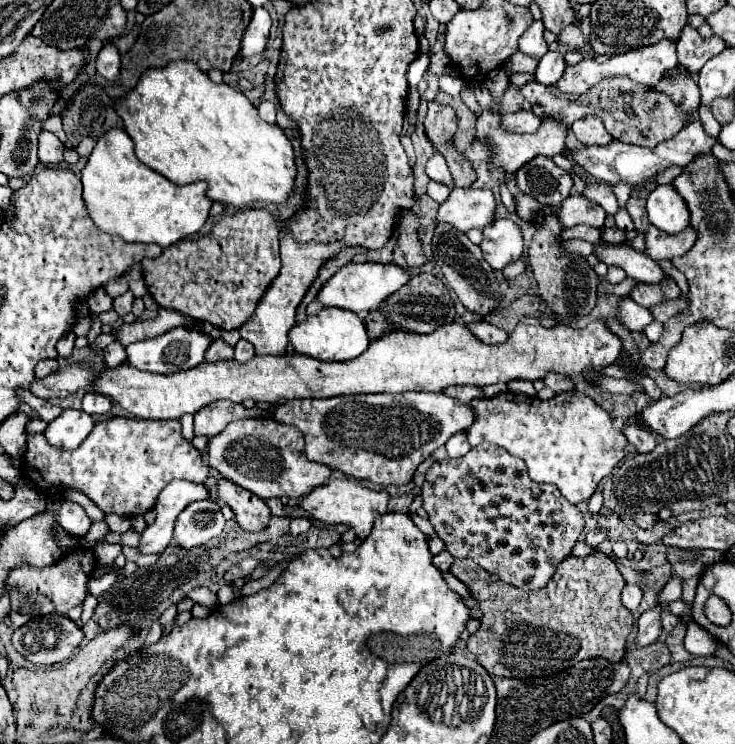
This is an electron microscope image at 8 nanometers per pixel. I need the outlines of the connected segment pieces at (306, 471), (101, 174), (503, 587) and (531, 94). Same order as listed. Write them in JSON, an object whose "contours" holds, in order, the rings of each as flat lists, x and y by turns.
{"contours":[[[270,417,232,421,222,433,210,437,208,457,212,469,264,501,274,497,304,499,304,495,314,487,324,485,332,475,332,469,324,467,324,463,312,463,306,459,304,437,296,427,278,423]],[[112,129,108,135,100,135,82,169,82,185,82,199,96,227,104,233,118,235,124,241,156,243,160,247,168,247,192,233,198,233,206,223,212,205,206,197,204,181,178,187,138,161,134,155,134,143,124,129]],[[594,551,582,559,566,557,560,567,556,567,556,573,548,581,548,585,540,591,520,591,518,587,512,587,496,575,484,571,480,565,472,563,472,559,454,559,450,573,470,587,474,599,480,601,480,609,484,611,482,627,476,635,470,635,468,649,476,655,478,663,484,665,490,675,528,679,564,671,568,667,574,667,582,659,604,657,612,663,620,663,626,655,626,639,634,627,634,617,620,599,624,577,620,575,614,559,610,559,602,551]],[[612,77,602,79,598,85,588,89,582,95,568,95,558,91,556,87,546,87,536,81,528,81,526,85,518,87,522,97,532,105,532,111,544,121,544,119,556,119,558,123,570,127,576,119,584,119,588,115,596,115,604,121,608,133,630,145,640,145,654,149,658,143,672,139,686,123,688,117,682,113,682,109,672,103,666,95,654,93,644,85,636,85,630,79,624,77]]]}

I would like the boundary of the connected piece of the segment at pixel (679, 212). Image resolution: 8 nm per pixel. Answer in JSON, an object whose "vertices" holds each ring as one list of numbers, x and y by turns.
{"vertices":[[658,185,650,193,646,211,650,223,668,235,676,235,690,225,690,211,672,185]]}

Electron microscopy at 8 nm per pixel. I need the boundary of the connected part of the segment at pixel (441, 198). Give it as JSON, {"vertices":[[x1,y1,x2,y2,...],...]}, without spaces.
{"vertices":[[430,181,430,183,428,183,428,195,430,195,434,201,444,203,444,201,448,199,448,195,450,195,450,189,448,189,444,183,440,183,440,181]]}

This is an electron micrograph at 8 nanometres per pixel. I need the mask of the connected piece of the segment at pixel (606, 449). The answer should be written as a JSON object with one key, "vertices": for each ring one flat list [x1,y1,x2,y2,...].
{"vertices":[[506,391,496,397,490,397,490,399,486,399,486,397,472,399,470,407,476,415,472,427,466,431,472,447,480,445,482,441,504,447,510,455,520,457,526,463,532,479,536,479,538,483,556,485,560,489,560,493,574,505,578,505,580,501,588,501,592,497,598,483,606,475,610,475,610,471,620,463,620,459,624,457,624,449,628,445,624,435,612,427,612,417,608,415,608,411,604,411,598,403,592,401,592,397,588,397,580,391,558,393,550,401,540,401,538,397,528,397,528,395,518,395,518,393]]}

